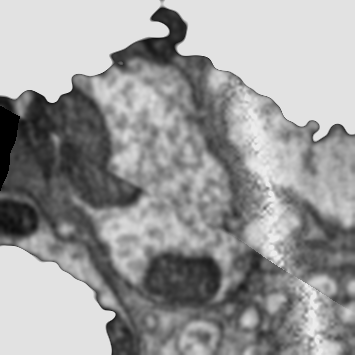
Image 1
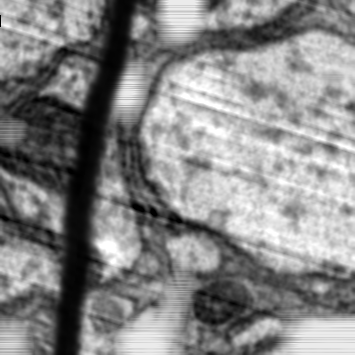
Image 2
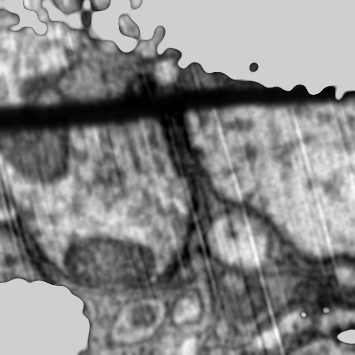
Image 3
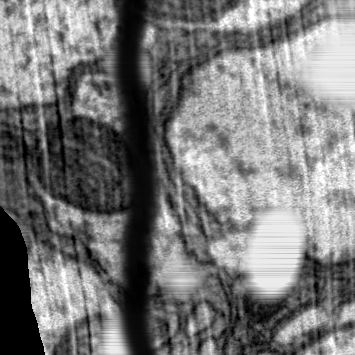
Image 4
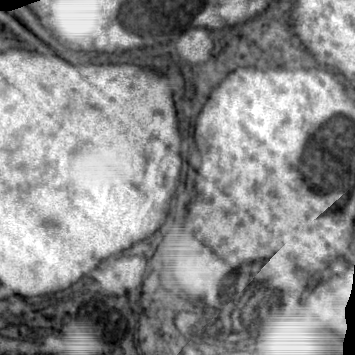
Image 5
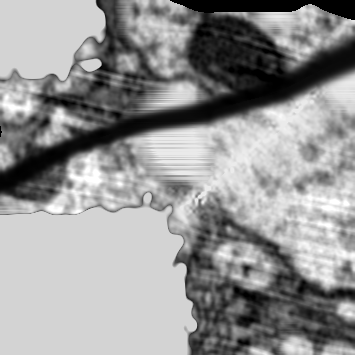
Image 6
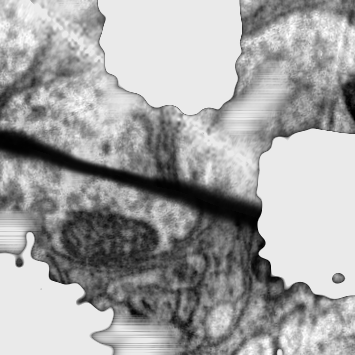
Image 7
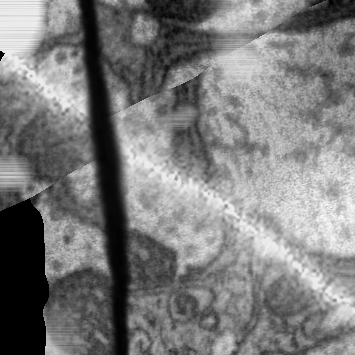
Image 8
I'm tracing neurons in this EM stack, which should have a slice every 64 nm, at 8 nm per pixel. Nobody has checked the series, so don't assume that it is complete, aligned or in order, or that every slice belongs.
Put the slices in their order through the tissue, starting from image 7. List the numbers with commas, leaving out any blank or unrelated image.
7, 5, 8, 2, 4, 3, 6, 1

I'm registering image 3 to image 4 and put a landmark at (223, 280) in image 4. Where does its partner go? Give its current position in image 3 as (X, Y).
(212, 270)

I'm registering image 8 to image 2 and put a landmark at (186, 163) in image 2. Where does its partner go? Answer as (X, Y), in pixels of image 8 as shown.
(249, 148)

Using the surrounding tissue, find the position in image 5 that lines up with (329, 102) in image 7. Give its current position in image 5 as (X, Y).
(11, 144)

